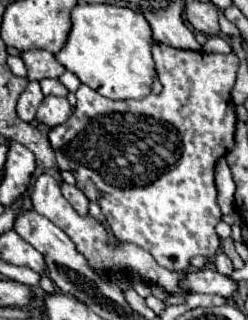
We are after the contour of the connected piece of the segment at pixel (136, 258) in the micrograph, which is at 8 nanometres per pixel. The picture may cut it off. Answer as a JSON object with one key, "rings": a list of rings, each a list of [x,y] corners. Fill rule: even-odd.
{"rings":[[[40,174],[38,178],[36,178],[36,182],[34,182],[34,186],[32,186],[32,204],[34,204],[34,210],[38,212],[38,214],[42,214],[42,216],[46,216],[50,222],[54,222],[58,228],[62,228],[70,238],[72,238],[72,242],[76,244],[76,248],[78,248],[78,252],[82,252],[86,258],[88,258],[88,262],[90,262],[90,266],[92,268],[96,268],[96,270],[100,270],[100,272],[114,272],[114,270],[136,270],[148,284],[160,284],[160,286],[164,286],[170,294],[174,294],[174,292],[180,292],[182,288],[178,286],[178,280],[182,278],[182,274],[180,272],[170,272],[170,270],[166,270],[166,268],[162,268],[162,266],[158,266],[156,264],[156,260],[146,252],[146,250],[142,250],[140,246],[134,246],[134,244],[122,244],[122,248],[112,248],[110,244],[108,244],[108,240],[106,240],[106,232],[104,232],[104,228],[92,218],[92,216],[78,216],[76,212],[74,212],[74,208],[70,206],[70,202],[62,196],[62,190],[60,190],[60,182],[52,176],[52,174]]]}

